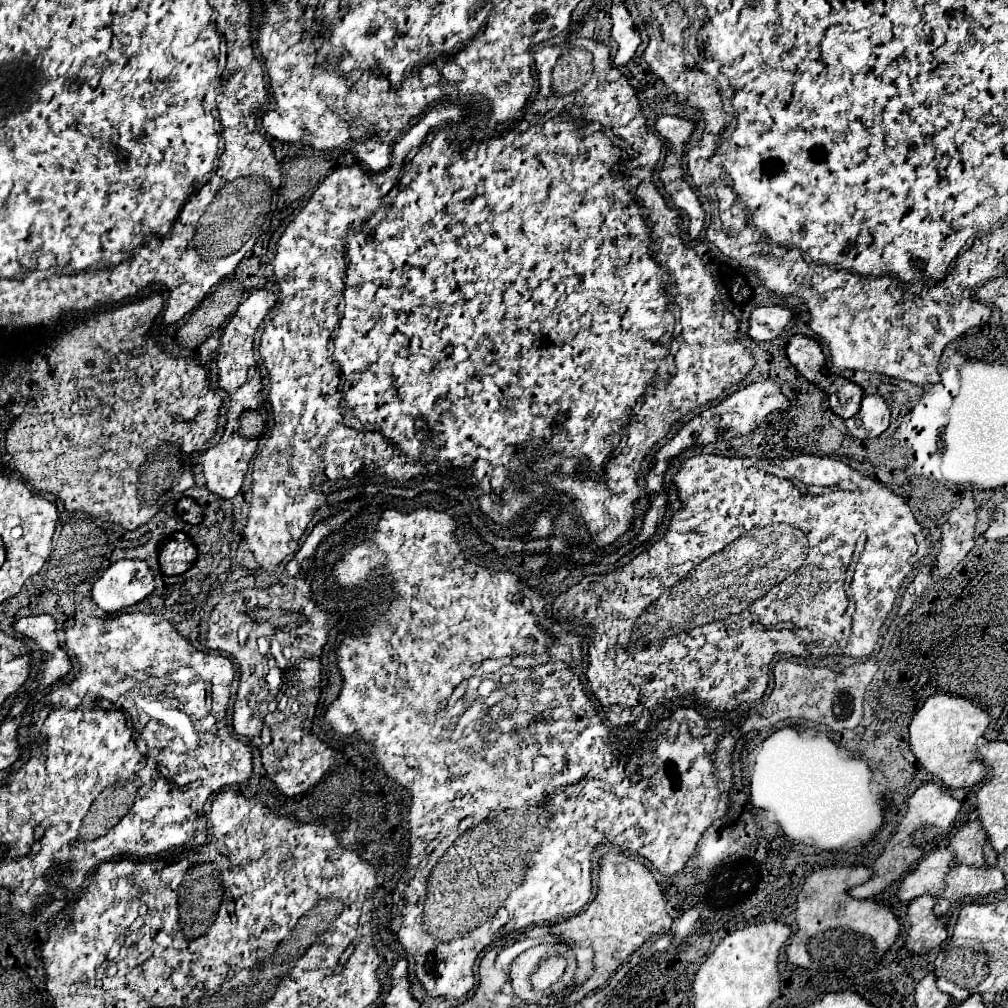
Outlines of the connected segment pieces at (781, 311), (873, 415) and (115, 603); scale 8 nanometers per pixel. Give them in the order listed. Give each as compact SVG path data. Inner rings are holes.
M760 306L750 312L748 336L752 340L770 340L784 332L786 324L792 320L792 312L780 306Z
M864 396L860 412L844 420L848 432L854 438L876 438L880 436L890 422L890 410L882 396Z
M118 560L92 584L90 602L112 614L154 592L154 574L142 560Z

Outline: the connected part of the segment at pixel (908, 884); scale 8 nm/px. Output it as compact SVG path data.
M948 848L934 850L924 856L910 872L906 872L896 888L900 902L910 902L916 896L930 894L938 898L944 892L944 874L950 870L954 858Z

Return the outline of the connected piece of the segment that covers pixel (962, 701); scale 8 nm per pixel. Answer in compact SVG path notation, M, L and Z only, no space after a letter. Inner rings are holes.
M936 694L926 700L920 712L908 724L910 748L918 764L946 788L966 788L978 784L986 768L974 760L976 742L984 736L984 730L990 722L990 716L978 704L961 696Z

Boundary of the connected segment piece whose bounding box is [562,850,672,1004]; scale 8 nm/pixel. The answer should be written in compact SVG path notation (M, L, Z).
M608 850L600 858L598 868L598 892L592 902L584 906L582 912L562 922L562 940L588 946L594 950L594 972L592 976L570 992L568 1004L582 1000L594 988L600 988L610 974L628 960L652 934L668 932L672 918L666 908L666 898L660 892L650 870L640 864L636 858Z

